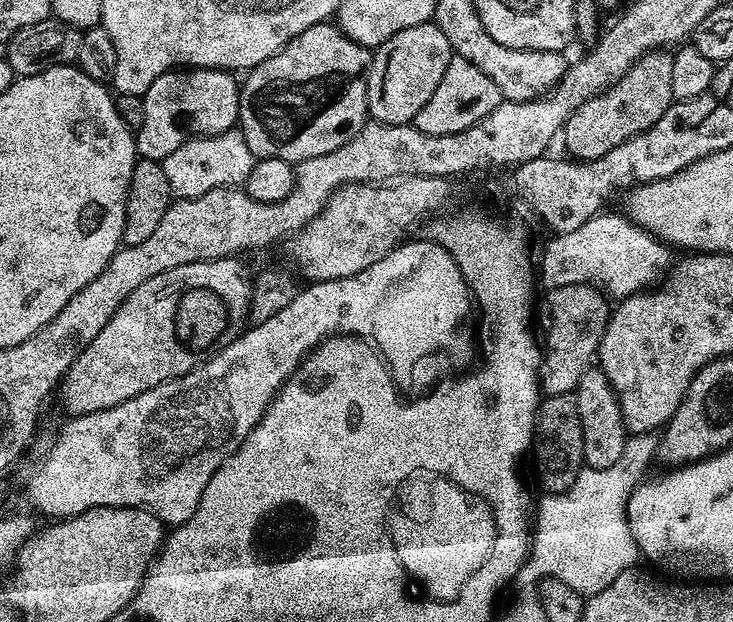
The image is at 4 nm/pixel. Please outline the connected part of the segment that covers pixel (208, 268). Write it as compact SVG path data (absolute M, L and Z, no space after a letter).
M236 258L190 262L186 266L174 266L174 270L154 274L150 282L142 282L142 286L138 286L138 290L134 290L134 294L130 294L122 306L118 306L110 322L106 322L96 337L80 349L64 373L58 385L58 393L68 411L67 415L85 416L118 406L154 386L186 375L190 370L200 367L205 357L221 341L235 340L249 319L248 307L252 301L253 287L250 280L244 277L244 268L240 262Z

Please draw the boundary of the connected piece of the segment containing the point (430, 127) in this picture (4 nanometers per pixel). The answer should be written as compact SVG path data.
M453 55L450 66L446 66L446 74L442 74L442 82L438 82L434 94L430 94L430 102L418 110L414 126L422 130L422 134L458 134L486 118L500 103L502 97L493 80L486 78L474 62L466 62L466 58Z

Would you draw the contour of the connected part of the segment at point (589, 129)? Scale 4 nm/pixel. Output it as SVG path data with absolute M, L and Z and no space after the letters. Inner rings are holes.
M668 50L647 52L641 60L634 62L622 78L614 81L607 90L592 96L565 122L562 140L568 147L567 155L577 161L597 160L602 158L614 146L632 140L639 132L645 132L674 103L670 90L673 53Z

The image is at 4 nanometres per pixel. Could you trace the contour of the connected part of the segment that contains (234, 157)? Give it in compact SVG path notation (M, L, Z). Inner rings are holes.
M233 130L219 132L217 136L189 138L162 163L173 197L189 200L215 188L235 188L243 185L252 169L254 157L250 146L246 146L243 134Z

